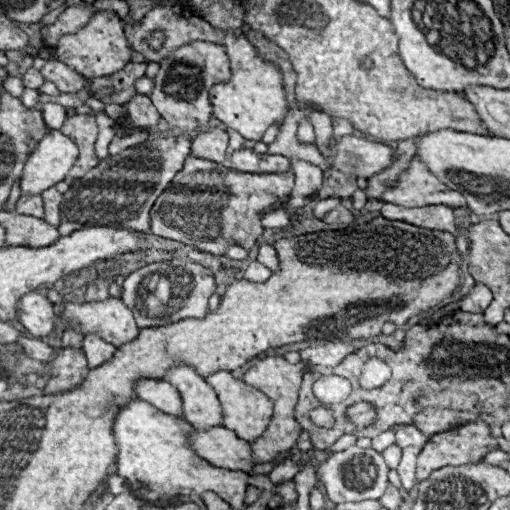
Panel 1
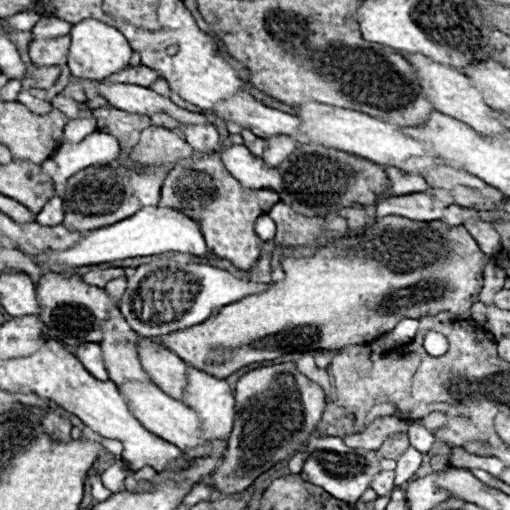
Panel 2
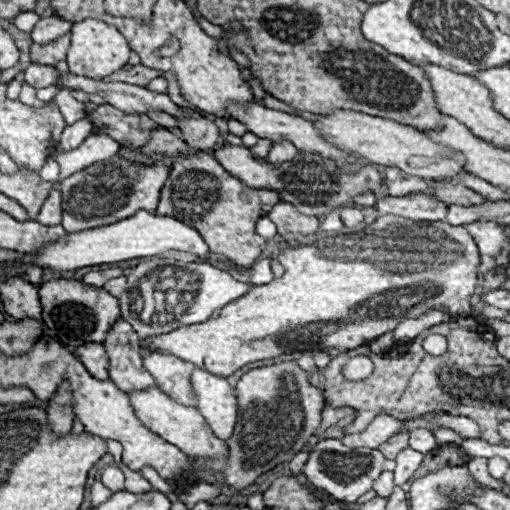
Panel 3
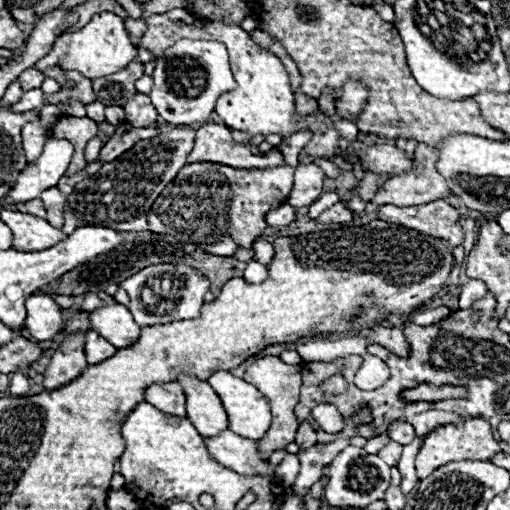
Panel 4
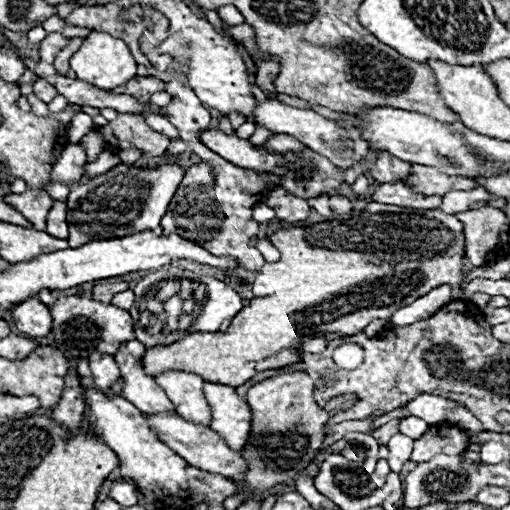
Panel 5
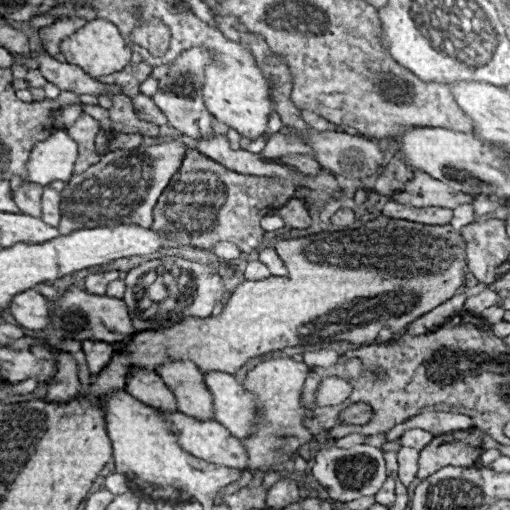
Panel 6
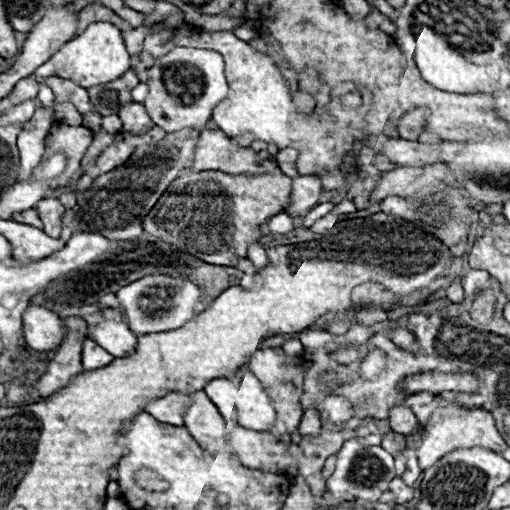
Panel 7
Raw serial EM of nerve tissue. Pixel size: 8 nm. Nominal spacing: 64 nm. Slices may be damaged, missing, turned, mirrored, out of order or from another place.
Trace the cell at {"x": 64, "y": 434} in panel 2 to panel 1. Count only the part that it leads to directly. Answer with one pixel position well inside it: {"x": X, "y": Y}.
{"x": 67, "y": 372}

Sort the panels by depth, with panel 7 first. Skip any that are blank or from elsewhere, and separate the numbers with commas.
7, 4, 1, 6, 5, 3, 2

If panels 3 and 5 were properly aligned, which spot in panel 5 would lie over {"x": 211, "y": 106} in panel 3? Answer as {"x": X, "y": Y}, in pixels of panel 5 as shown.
{"x": 204, "y": 93}

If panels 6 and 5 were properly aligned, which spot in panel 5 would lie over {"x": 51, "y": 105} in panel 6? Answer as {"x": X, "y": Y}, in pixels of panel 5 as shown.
{"x": 58, "y": 118}

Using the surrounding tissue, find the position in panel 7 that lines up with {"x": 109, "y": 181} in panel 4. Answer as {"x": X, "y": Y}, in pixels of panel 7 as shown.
{"x": 105, "y": 190}

